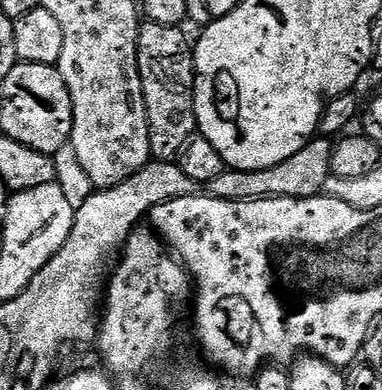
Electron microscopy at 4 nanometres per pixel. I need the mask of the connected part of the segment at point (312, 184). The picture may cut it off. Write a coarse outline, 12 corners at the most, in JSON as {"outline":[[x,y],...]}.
{"outline":[[313,139],[261,171],[228,168],[209,186],[226,201],[318,197],[332,142]]}

